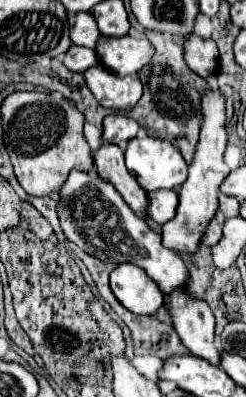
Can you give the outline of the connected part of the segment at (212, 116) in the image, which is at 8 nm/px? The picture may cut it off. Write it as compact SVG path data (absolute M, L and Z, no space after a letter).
M210 88L202 92L202 128L200 128L200 140L196 144L194 160L188 168L188 178L182 184L178 196L178 212L176 218L166 222L162 226L162 244L174 252L196 252L204 226L208 220L214 218L218 210L218 188L226 174L230 172L226 162L224 162L224 152L228 144L228 134L226 134L226 100L224 94L218 88Z

